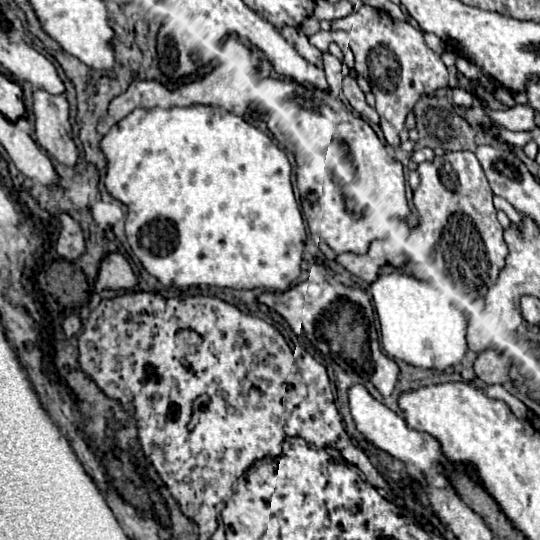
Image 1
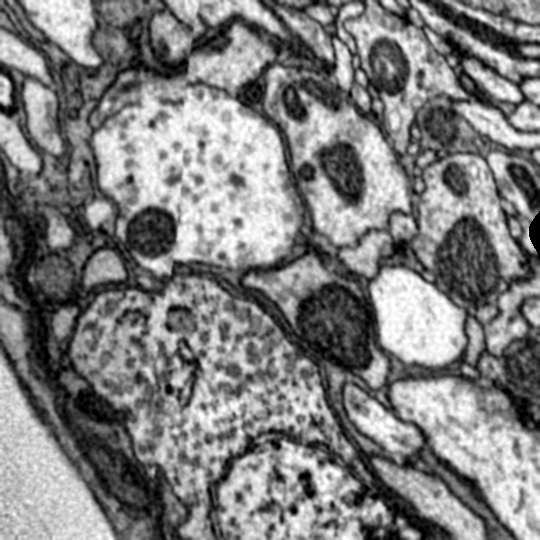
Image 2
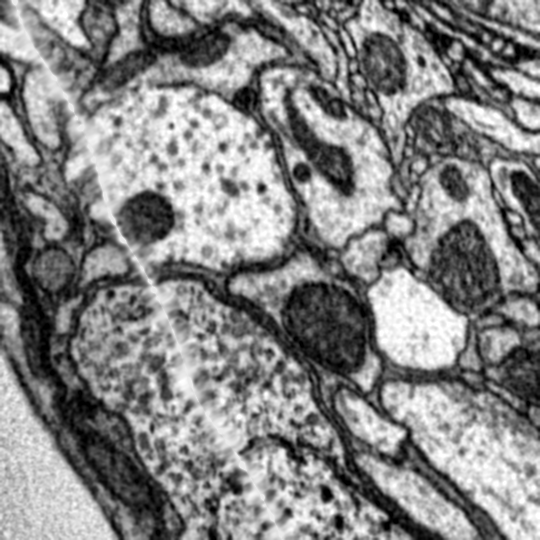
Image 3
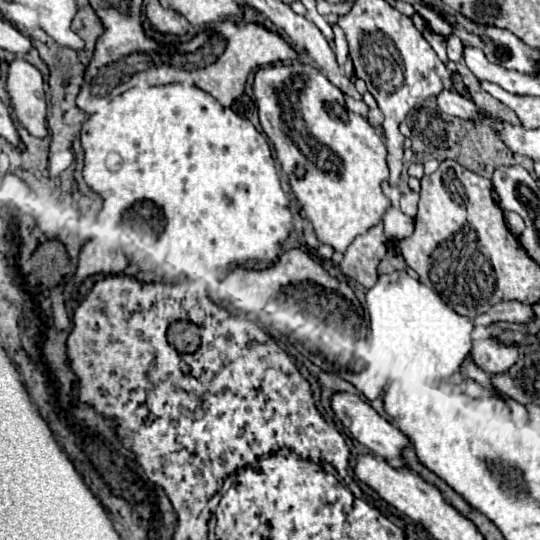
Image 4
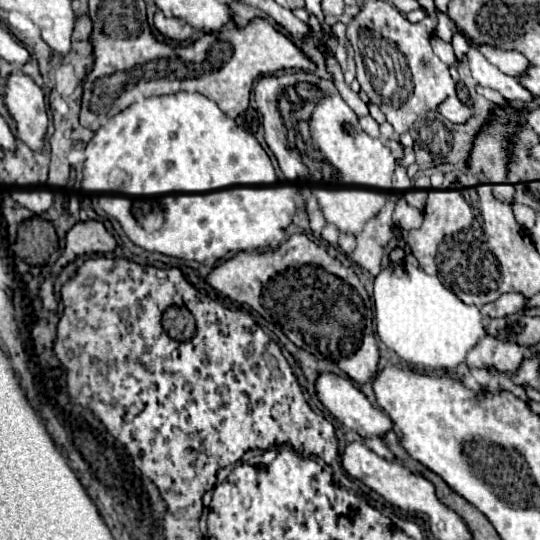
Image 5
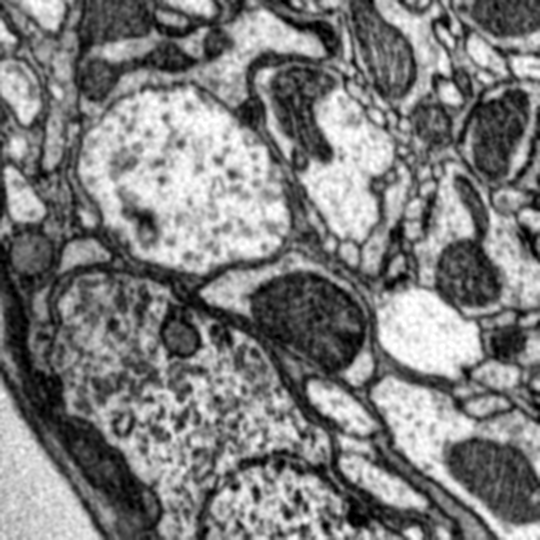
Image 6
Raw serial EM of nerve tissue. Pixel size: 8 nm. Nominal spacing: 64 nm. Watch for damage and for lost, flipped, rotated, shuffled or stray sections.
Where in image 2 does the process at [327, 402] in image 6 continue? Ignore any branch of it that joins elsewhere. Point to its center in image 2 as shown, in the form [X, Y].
[369, 417]

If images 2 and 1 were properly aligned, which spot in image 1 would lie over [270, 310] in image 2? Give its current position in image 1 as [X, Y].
[273, 332]

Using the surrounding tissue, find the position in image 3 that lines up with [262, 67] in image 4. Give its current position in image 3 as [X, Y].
[265, 63]

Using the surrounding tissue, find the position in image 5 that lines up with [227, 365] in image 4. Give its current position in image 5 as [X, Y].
[221, 352]

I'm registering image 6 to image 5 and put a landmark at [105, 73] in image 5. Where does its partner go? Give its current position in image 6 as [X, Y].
[105, 62]

